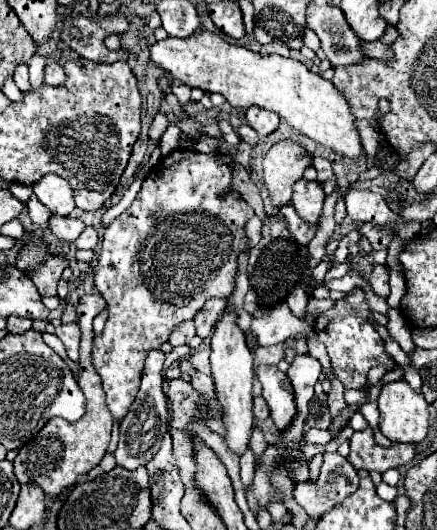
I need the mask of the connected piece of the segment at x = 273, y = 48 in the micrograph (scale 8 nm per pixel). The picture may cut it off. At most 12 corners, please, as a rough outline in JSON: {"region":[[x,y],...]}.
{"region":[[270,42],[262,46],[260,54],[288,56],[290,50],[284,44]]}

